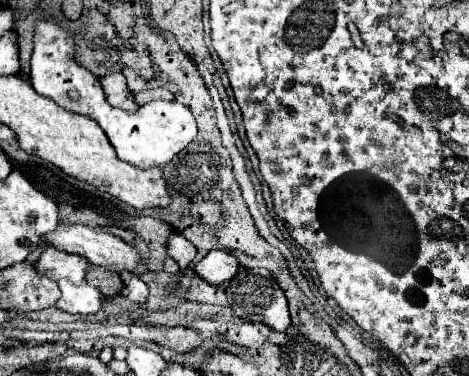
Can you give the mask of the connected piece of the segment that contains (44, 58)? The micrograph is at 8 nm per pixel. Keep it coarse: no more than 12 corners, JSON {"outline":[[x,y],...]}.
{"outline":[[35,25],[33,89],[95,119],[119,159],[165,167],[197,135],[177,101],[109,105],[73,35]]}

